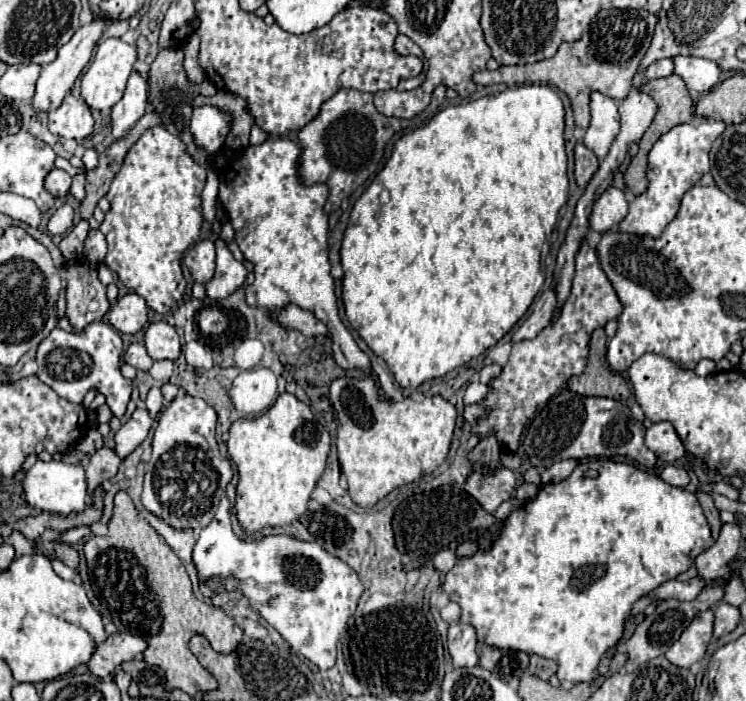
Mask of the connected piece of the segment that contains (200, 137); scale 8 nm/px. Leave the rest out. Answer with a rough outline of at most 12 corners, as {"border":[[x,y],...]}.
{"border":[[215,105],[193,107],[197,147],[217,155],[233,127],[233,113]]}

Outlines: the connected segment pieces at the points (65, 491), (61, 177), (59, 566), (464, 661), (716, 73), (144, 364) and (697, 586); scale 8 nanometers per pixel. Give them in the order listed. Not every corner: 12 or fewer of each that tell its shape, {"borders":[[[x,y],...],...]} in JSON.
{"borders":[[[37,461],[27,503],[57,515],[87,507],[81,463]],[[53,169],[45,177],[45,189],[53,197],[65,197],[71,175]],[[50,559],[53,570],[64,580],[73,580],[75,571],[60,560]],[[473,625],[449,627],[449,653],[455,667],[477,665]],[[699,57],[673,59],[675,73],[693,93],[711,91],[721,77],[717,63]],[[131,343],[123,361],[149,371],[153,361],[143,343]],[[671,579],[649,597],[693,601],[701,593],[703,579],[687,583]]]}

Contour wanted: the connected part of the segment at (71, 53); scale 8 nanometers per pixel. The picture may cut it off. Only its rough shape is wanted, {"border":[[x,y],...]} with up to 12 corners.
{"border":[[105,19],[83,25],[41,69],[35,111],[63,103],[89,63]]}

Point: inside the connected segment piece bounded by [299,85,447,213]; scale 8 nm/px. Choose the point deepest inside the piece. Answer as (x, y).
(342, 147)

